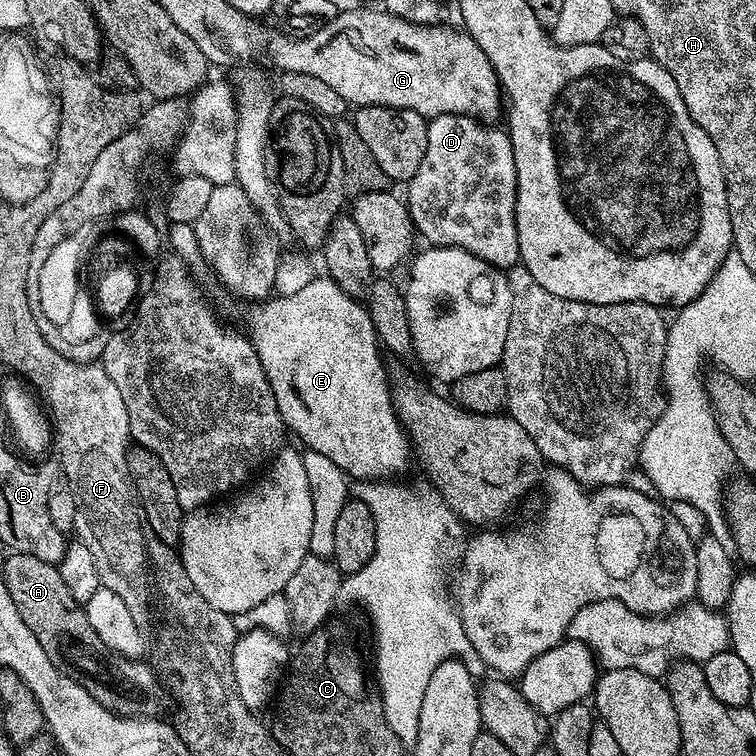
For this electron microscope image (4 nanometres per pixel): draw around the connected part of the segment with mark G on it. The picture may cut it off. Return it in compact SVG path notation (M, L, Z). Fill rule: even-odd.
M352 8L349 12L344 10L337 11L334 22L330 22L330 26L326 26L322 30L318 30L309 36L293 38L291 35L272 36L268 40L268 56L272 59L272 64L276 68L280 68L281 73L297 72L298 74L310 74L313 78L319 78L320 81L326 82L326 86L330 86L338 94L342 94L342 98L350 106L386 106L387 108L405 108L406 110L414 110L418 114L422 114L425 118L441 116L442 114L462 114L463 116L474 116L477 120L485 122L496 122L502 116L502 93L500 90L500 80L496 76L494 66L490 66L490 62L486 58L486 54L482 54L482 50L474 38L469 36L463 30L455 32L452 28L440 28L441 26L425 26L423 24L412 24L410 21L403 20L398 16L393 16L385 10L375 12L372 8Z

